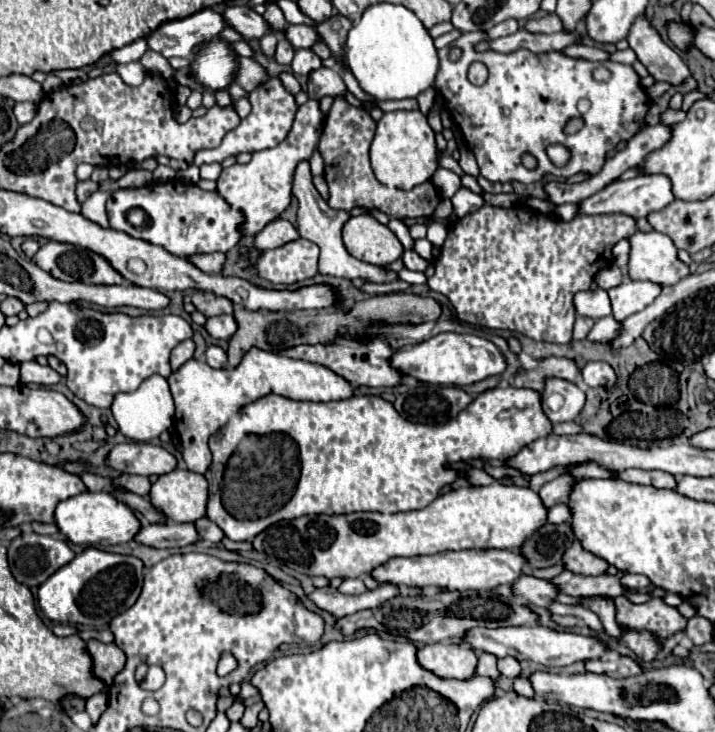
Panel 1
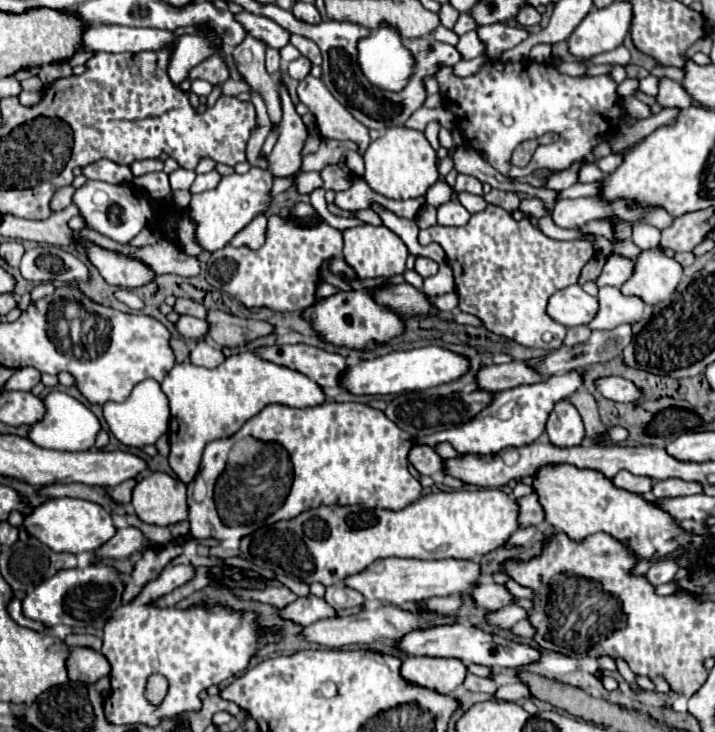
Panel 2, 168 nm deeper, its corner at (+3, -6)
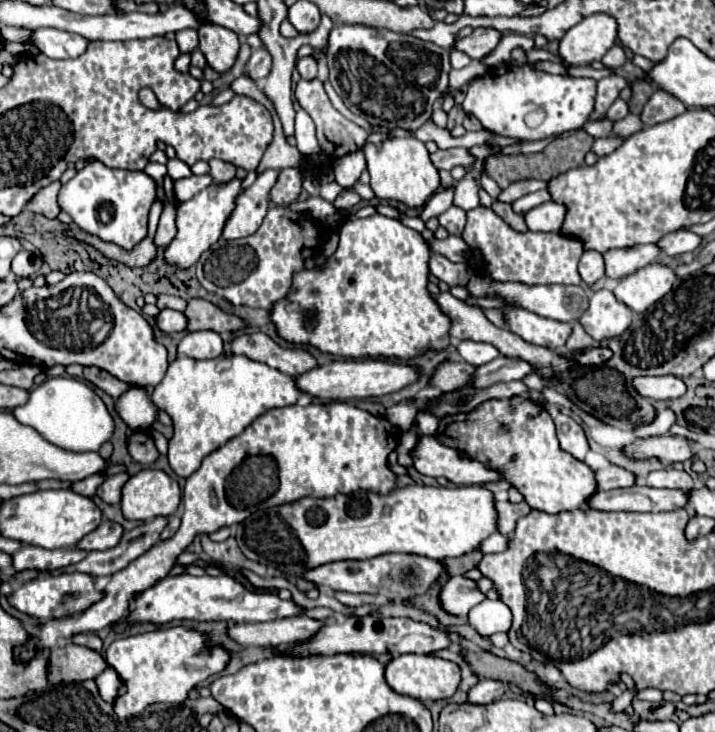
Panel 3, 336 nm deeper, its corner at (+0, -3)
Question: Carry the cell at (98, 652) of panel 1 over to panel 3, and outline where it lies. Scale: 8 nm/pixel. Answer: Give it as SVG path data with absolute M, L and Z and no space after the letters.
M73 642L53 650L49 656L49 672L53 674L61 670L57 678L61 678L63 682L83 682L95 678L105 670L105 666L107 664L99 652L85 646L77 646Z

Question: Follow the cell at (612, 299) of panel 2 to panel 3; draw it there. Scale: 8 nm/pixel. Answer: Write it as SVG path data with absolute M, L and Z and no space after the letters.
M601 288L591 296L589 308L579 322L595 342L601 342L621 336L629 328L631 316L633 312L619 302L611 290Z

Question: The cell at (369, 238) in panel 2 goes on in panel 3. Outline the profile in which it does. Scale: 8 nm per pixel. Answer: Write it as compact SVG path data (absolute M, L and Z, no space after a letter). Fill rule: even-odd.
M381 214L347 220L339 236L335 254L319 270L293 274L289 298L275 302L269 310L277 336L291 344L309 344L323 354L353 360L411 360L427 350L445 350L451 342L451 322L427 290L431 248L425 238ZM289 310L301 314L289 316Z

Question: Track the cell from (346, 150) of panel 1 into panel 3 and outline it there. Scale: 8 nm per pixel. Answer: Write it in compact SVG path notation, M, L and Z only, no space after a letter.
M345 188L345 190L335 198L333 206L335 206L337 210L349 210L349 208L357 206L359 202L361 202L359 194L357 194L357 192L353 192L353 190L347 190L347 188Z

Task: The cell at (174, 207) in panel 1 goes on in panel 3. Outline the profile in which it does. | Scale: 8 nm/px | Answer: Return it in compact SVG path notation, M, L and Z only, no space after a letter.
M95 160L85 164L85 168L61 186L57 202L83 232L93 234L103 242L113 242L123 250L131 250L143 238L143 222L147 220L155 190L153 178L143 170L107 168L103 162Z

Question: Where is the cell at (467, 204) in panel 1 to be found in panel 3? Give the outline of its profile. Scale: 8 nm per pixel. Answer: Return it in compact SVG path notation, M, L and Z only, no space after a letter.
M451 206L439 216L439 224L453 236L461 236L461 230L465 228L465 210Z

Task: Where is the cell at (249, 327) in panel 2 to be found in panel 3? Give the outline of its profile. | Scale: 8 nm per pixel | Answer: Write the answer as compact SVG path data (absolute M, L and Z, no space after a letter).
M191 298L187 302L187 308L183 310L187 318L187 328L191 332L195 330L213 330L213 332L235 332L245 326L245 322L233 314L225 314L221 308L211 304L209 300Z

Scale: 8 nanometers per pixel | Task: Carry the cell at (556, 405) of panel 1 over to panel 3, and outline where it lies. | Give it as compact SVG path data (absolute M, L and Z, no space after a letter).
M559 410L551 412L551 416L553 416L553 422L557 424L557 438L561 448L569 452L573 458L585 460L585 454L589 452L589 444L583 428L571 416L565 416Z

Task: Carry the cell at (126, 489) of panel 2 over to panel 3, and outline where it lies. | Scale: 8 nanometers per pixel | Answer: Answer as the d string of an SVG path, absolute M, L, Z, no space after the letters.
M121 472L121 474L115 474L111 478L107 478L99 488L97 488L97 496L107 502L107 504L113 504L117 506L121 502L121 488L123 484L129 480L129 474Z

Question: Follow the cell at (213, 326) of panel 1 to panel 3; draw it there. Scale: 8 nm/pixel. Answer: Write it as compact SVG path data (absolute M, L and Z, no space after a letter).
M161 310L157 316L155 316L155 322L157 322L157 328L161 332L183 332L187 328L187 318L183 312L175 312L175 310Z

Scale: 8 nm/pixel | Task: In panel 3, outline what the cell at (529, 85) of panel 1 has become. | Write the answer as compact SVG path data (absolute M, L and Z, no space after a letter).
M505 64L487 70L485 76L477 78L475 84L469 86L463 100L463 110L467 116L475 116L489 132L519 138L523 142L535 142L553 134L581 128L587 122L587 116L593 112L595 94L597 80L593 78L553 76L535 70L531 64Z

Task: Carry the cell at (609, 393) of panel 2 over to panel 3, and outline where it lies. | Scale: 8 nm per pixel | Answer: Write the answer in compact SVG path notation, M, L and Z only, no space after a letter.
M647 376L635 378L633 388L651 400L673 400L685 394L687 386L679 376Z

